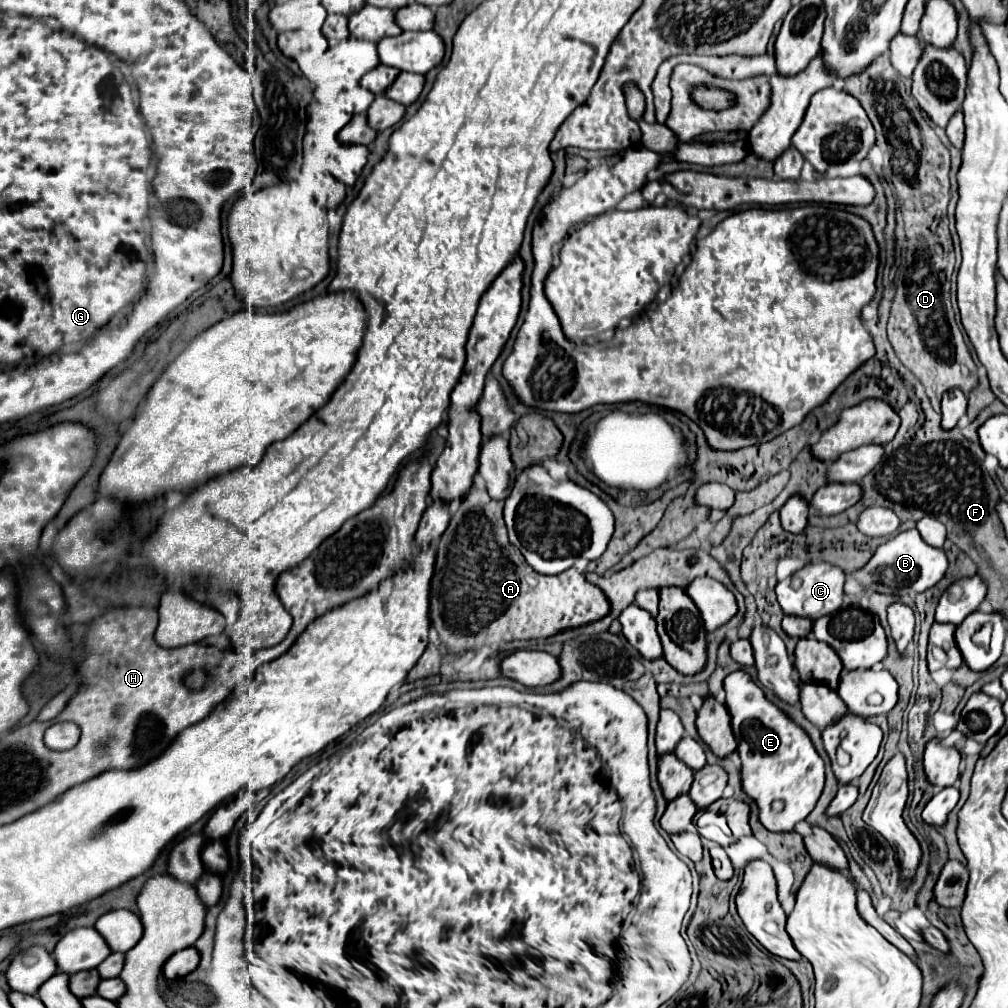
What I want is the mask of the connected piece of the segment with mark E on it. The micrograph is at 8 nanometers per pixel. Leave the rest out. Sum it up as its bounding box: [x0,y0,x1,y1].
[725,671,823,831]

